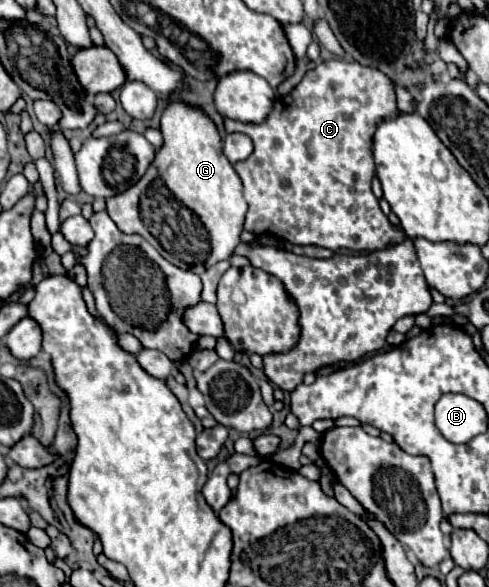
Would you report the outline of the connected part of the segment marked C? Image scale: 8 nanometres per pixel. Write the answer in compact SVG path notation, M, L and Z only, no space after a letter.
M334 58L308 70L304 80L290 94L276 98L274 110L266 122L246 124L226 118L226 132L242 132L254 142L250 158L234 166L244 184L244 198L248 202L244 230L256 236L272 234L298 246L320 246L334 252L372 252L402 242L404 234L388 222L370 190L370 182L374 178L372 134L380 120L394 118L396 112L392 82L386 74L376 68L362 66L360 62Z

